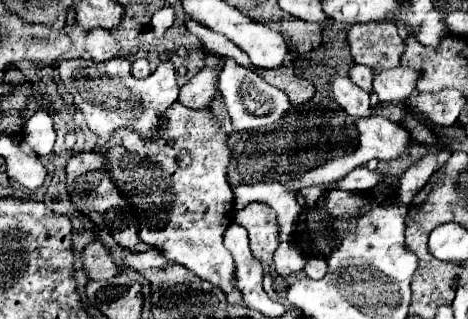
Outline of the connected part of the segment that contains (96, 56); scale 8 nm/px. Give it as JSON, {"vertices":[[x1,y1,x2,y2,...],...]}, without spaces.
{"vertices":[[94,28,86,34,86,50,94,62,102,62,102,60,126,54,120,42,112,38,110,30,104,30,104,28]]}

